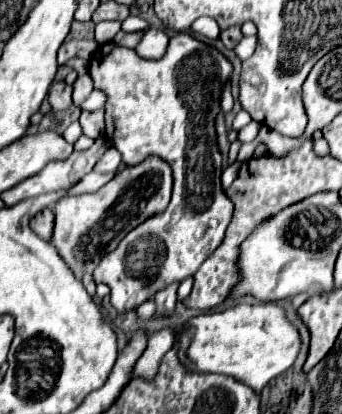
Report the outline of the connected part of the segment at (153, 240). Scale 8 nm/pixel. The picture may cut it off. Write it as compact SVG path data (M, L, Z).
M177 32L171 36L167 52L159 60L139 58L131 48L111 46L111 42L101 44L89 64L89 76L93 80L93 88L103 90L107 96L105 102L105 122L107 122L107 138L115 142L115 148L121 152L122 160L128 166L134 166L151 155L161 156L169 162L173 170L173 194L169 206L147 218L143 224L133 228L115 252L103 256L99 266L95 268L95 282L103 282L111 288L111 304L117 312L127 312L153 298L153 294L167 284L181 282L187 276L193 276L207 256L221 244L225 228L233 214L233 204L225 196L221 188L221 170L223 158L217 150L215 142L215 114L219 110L219 94L227 78L233 74L231 62L215 48L209 46L187 32Z

